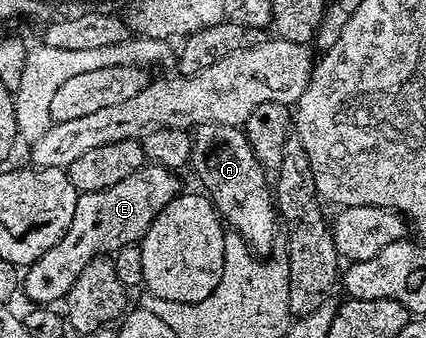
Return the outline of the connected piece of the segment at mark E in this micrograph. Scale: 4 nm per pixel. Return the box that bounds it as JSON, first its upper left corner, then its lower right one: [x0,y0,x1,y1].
[23,161,182,301]

